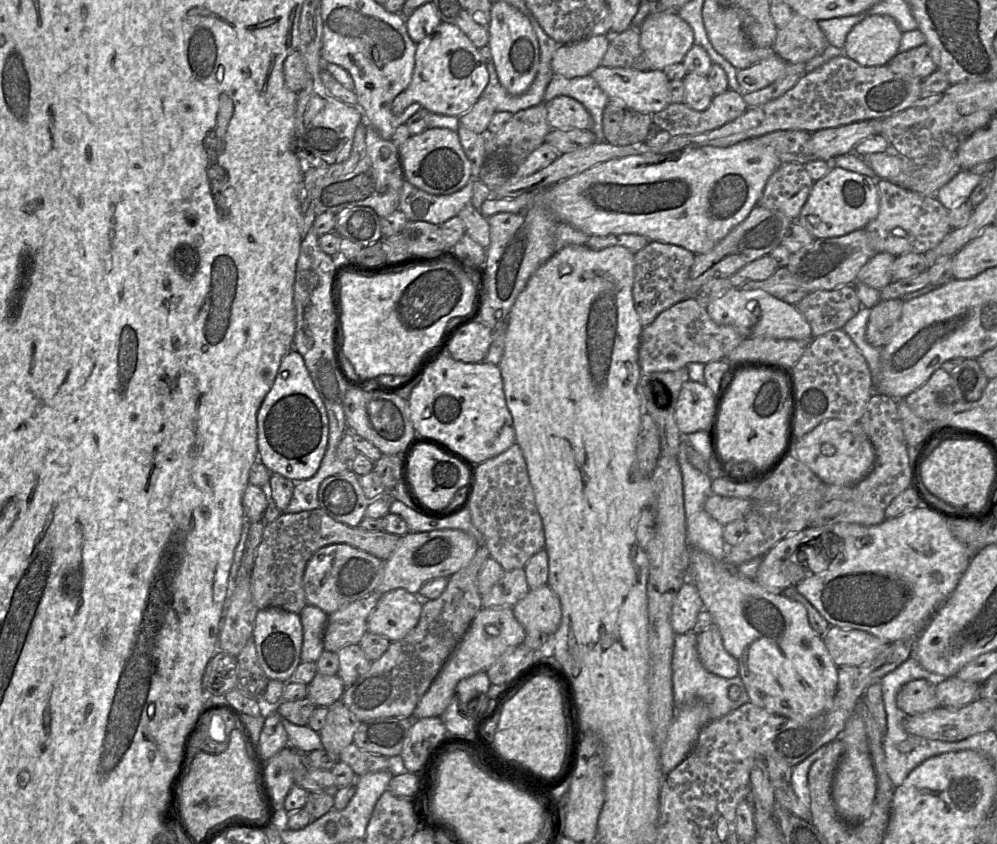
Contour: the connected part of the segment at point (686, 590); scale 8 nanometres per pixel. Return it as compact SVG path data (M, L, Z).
M686 581L679 590L671 613L675 634L690 633L698 614L704 609L703 601L693 583Z

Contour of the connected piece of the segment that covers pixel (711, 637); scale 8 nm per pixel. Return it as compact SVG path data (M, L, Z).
M712 624L707 631L697 635L697 653L708 672L726 679L739 675L738 662L724 648L716 625Z

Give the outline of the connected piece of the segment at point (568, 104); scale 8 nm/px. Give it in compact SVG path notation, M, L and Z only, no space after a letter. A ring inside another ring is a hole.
M557 96L545 103L551 129L591 130L592 118L587 109L569 96Z

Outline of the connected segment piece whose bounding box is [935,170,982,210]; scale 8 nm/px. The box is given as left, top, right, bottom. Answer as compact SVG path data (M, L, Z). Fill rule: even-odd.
M960 170L938 190L935 196L947 210L952 210L968 201L969 196L981 179L981 175L974 174L970 170Z

